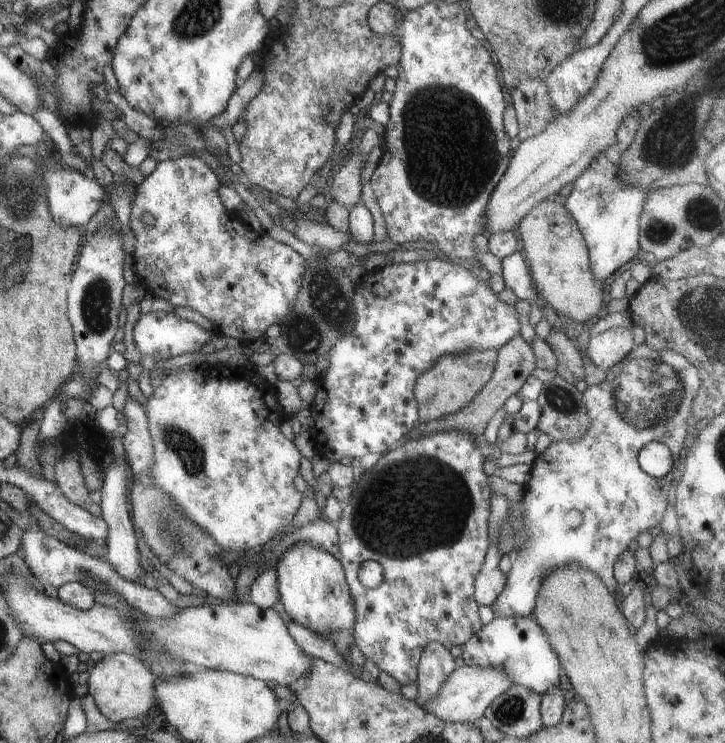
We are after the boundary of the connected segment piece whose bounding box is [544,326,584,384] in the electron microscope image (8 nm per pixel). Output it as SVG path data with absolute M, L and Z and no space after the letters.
M562 327L551 328L544 342L555 355L557 376L571 384L583 380L581 355L575 348L575 342L565 337Z

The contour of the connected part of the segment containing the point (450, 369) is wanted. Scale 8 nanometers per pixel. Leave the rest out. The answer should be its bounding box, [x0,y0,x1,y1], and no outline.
[413,349,497,423]

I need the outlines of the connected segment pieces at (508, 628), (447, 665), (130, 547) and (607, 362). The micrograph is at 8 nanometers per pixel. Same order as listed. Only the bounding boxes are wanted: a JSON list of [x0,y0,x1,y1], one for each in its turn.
[[461,616,563,696],[416,643,455,701],[100,454,146,582],[586,328,634,372]]

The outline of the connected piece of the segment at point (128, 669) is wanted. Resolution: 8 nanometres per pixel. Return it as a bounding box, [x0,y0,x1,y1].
[87,653,156,722]

